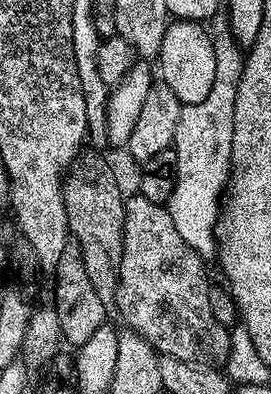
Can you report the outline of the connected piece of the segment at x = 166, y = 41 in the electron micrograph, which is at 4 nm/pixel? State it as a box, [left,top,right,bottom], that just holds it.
[157,19,217,105]

